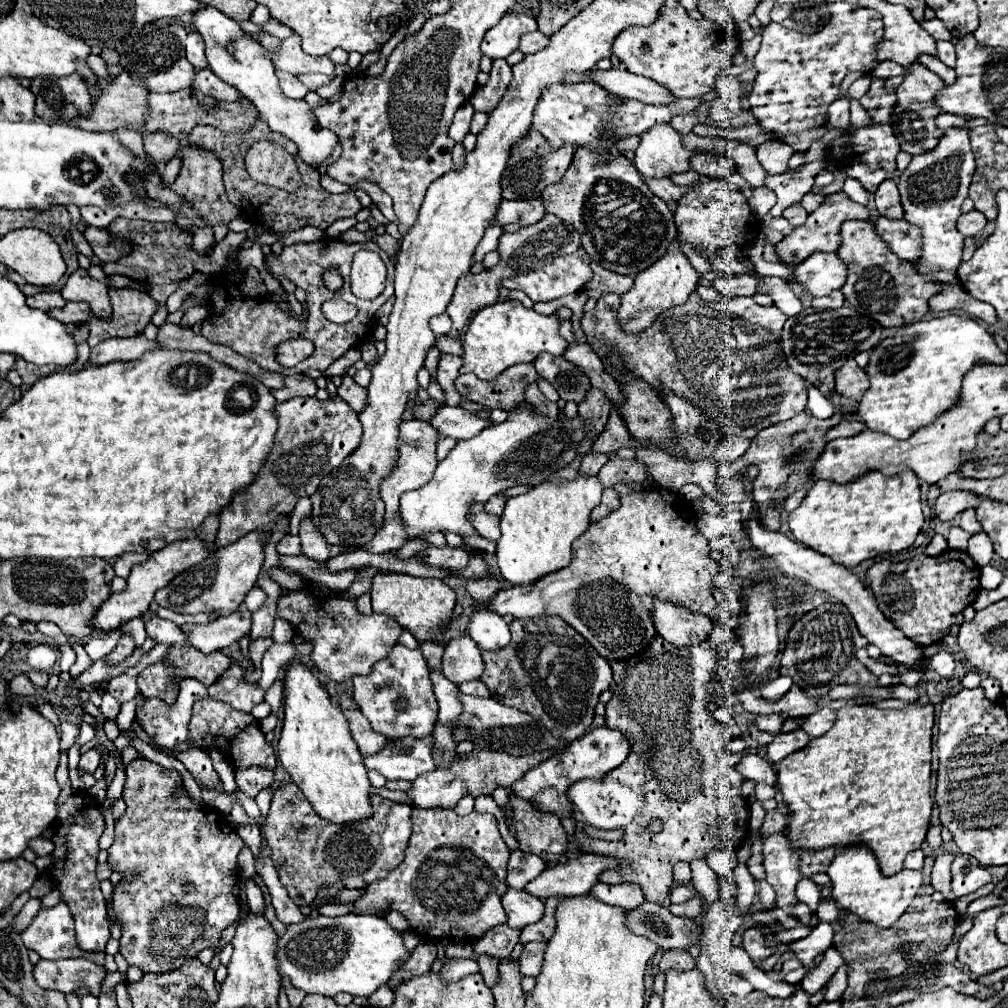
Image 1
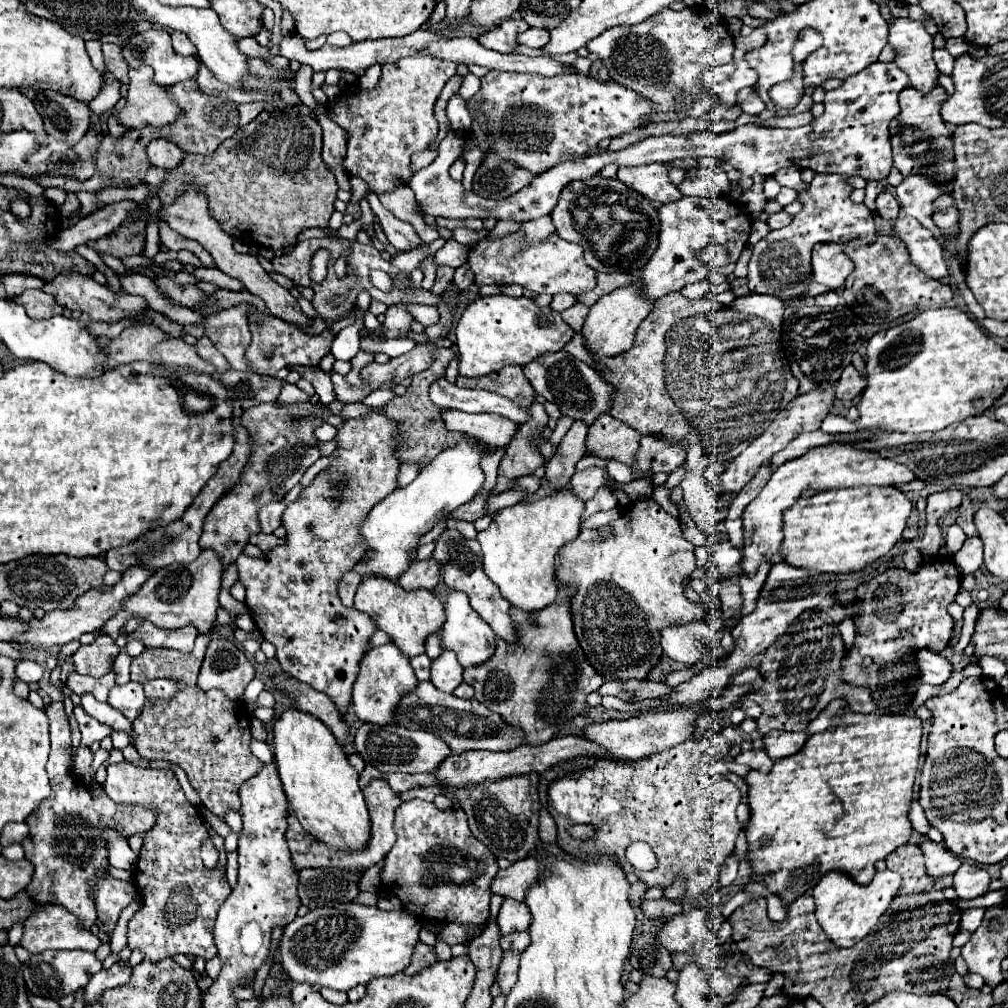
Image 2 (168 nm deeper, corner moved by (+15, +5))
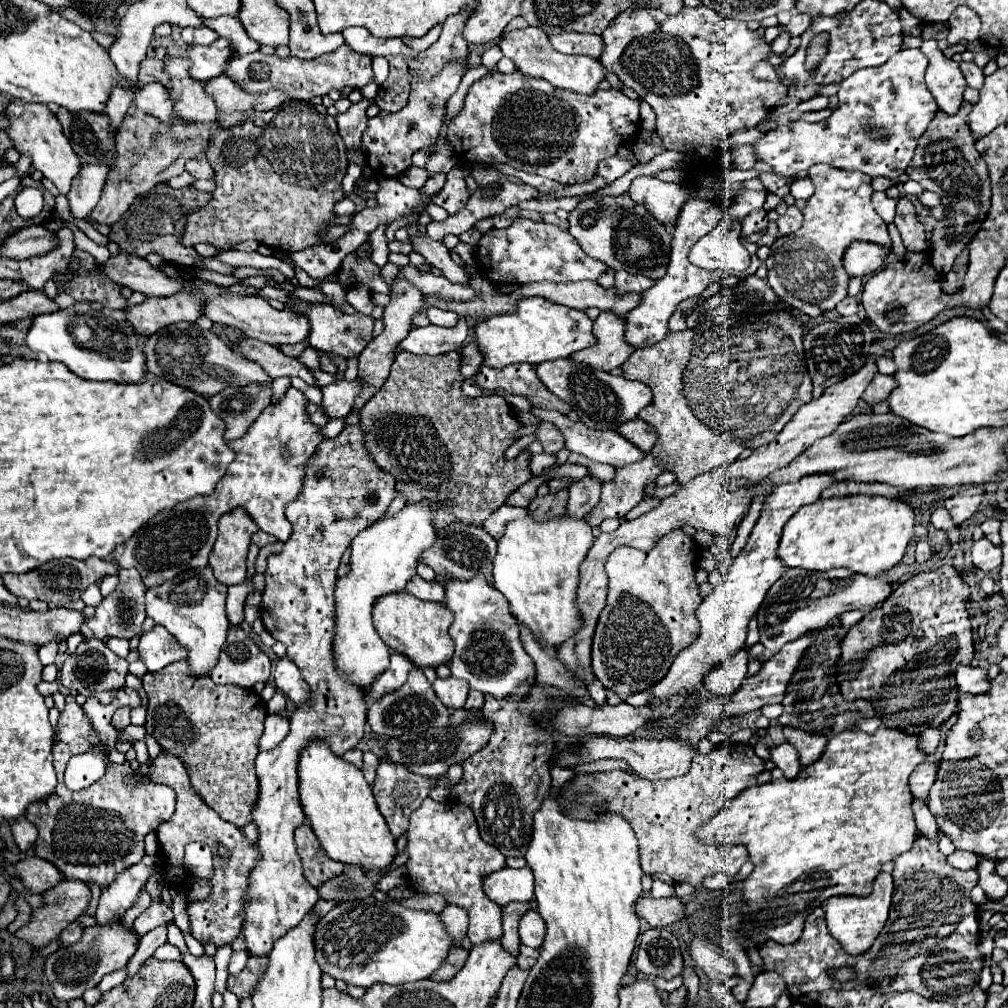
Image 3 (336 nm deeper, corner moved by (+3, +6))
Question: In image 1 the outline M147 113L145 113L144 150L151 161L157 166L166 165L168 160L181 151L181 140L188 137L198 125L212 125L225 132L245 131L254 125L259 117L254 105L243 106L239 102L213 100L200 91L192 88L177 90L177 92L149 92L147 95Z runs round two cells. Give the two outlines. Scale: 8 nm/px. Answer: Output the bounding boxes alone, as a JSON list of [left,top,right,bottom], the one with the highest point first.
[[145,88,259,141],[141,129,181,167]]

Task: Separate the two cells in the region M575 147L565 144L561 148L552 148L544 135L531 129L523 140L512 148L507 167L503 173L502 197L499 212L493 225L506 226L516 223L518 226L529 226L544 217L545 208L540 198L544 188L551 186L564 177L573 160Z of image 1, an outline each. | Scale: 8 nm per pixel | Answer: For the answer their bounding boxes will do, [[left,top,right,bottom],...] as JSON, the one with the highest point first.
[[502,129,575,200],[493,198,545,226]]

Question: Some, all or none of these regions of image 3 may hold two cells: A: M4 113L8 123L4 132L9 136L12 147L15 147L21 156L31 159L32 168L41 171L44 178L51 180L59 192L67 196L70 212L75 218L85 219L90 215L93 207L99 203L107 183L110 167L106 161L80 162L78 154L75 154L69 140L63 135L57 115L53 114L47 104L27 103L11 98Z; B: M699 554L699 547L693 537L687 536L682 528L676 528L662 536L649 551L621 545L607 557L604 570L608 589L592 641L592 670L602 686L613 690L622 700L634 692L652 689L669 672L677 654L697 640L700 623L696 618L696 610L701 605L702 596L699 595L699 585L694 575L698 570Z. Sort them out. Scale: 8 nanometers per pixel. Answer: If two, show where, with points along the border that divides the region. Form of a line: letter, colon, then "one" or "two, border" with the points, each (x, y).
A: two, border (82, 163), (71, 181), (68, 192), (65, 194)
B: one

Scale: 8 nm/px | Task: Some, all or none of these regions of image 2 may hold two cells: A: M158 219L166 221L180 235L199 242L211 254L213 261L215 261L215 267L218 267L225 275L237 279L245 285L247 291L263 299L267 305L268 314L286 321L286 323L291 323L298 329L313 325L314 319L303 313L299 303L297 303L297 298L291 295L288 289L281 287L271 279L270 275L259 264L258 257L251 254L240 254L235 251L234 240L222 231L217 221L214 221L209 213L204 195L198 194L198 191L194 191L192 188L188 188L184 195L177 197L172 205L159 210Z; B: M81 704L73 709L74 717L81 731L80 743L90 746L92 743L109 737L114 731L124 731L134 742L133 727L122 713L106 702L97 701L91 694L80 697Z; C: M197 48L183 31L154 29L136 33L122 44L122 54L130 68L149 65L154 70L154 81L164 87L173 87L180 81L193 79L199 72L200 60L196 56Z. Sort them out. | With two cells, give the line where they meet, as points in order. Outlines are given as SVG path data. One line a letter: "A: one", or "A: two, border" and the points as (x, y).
A: one
B: two, border (81, 704), (87, 713), (114, 729)
C: two, border (169, 31), (171, 46), (175, 51), (195, 56)

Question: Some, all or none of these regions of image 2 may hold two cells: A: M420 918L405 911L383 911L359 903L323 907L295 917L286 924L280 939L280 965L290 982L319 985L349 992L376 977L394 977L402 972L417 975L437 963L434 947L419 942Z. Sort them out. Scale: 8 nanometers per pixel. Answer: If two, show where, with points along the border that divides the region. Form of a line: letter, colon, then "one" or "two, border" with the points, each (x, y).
A: two, border (418, 941), (413, 949), (411, 961), (404, 969), (405, 971)

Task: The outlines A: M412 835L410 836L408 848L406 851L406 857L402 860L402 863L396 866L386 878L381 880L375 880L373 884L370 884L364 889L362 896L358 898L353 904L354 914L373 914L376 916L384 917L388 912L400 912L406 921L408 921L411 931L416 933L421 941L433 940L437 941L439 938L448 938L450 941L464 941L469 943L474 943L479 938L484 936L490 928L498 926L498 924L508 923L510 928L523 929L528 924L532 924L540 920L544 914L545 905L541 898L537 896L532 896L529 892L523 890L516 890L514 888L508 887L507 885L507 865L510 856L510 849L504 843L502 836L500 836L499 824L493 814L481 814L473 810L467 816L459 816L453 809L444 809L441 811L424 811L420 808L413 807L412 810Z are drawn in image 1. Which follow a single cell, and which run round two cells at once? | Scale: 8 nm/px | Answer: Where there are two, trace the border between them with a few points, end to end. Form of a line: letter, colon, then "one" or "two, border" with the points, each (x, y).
A: two, border (508, 887), (500, 899), (507, 922)

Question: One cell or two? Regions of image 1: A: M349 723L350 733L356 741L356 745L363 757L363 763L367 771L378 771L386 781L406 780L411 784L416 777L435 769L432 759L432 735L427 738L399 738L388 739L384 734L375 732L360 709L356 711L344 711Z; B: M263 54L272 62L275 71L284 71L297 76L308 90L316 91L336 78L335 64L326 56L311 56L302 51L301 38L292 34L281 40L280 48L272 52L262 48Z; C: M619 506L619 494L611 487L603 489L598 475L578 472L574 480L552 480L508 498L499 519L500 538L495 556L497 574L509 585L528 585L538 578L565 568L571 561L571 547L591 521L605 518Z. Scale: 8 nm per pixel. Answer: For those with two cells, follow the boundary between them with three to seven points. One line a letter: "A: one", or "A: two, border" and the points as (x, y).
A: two, border (388, 739), (377, 752), (363, 758)
B: two, border (297, 76), (300, 73), (315, 72), (324, 73), (330, 79)
C: two, border (603, 489), (599, 502), (589, 513), (591, 520)

